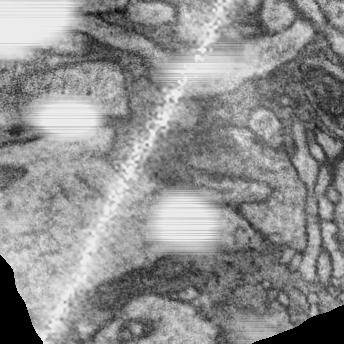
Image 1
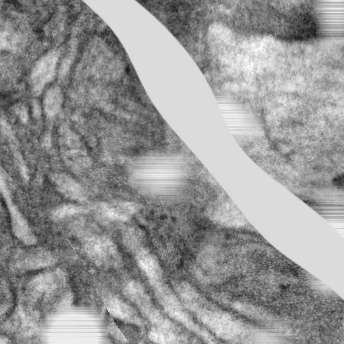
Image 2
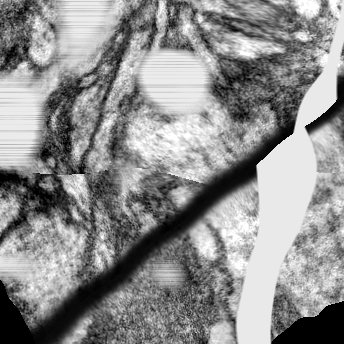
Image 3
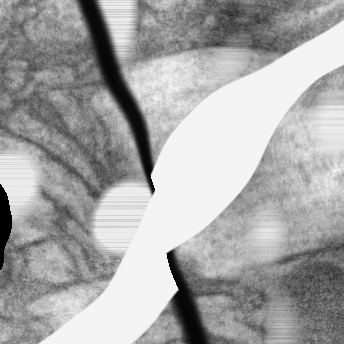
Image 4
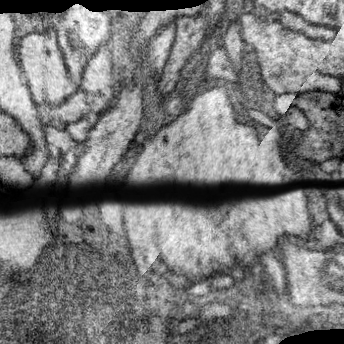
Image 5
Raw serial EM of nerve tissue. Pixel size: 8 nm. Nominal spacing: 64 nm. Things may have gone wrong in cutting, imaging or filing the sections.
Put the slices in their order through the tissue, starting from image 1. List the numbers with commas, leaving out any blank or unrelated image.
1, 2, 3, 4, 5

